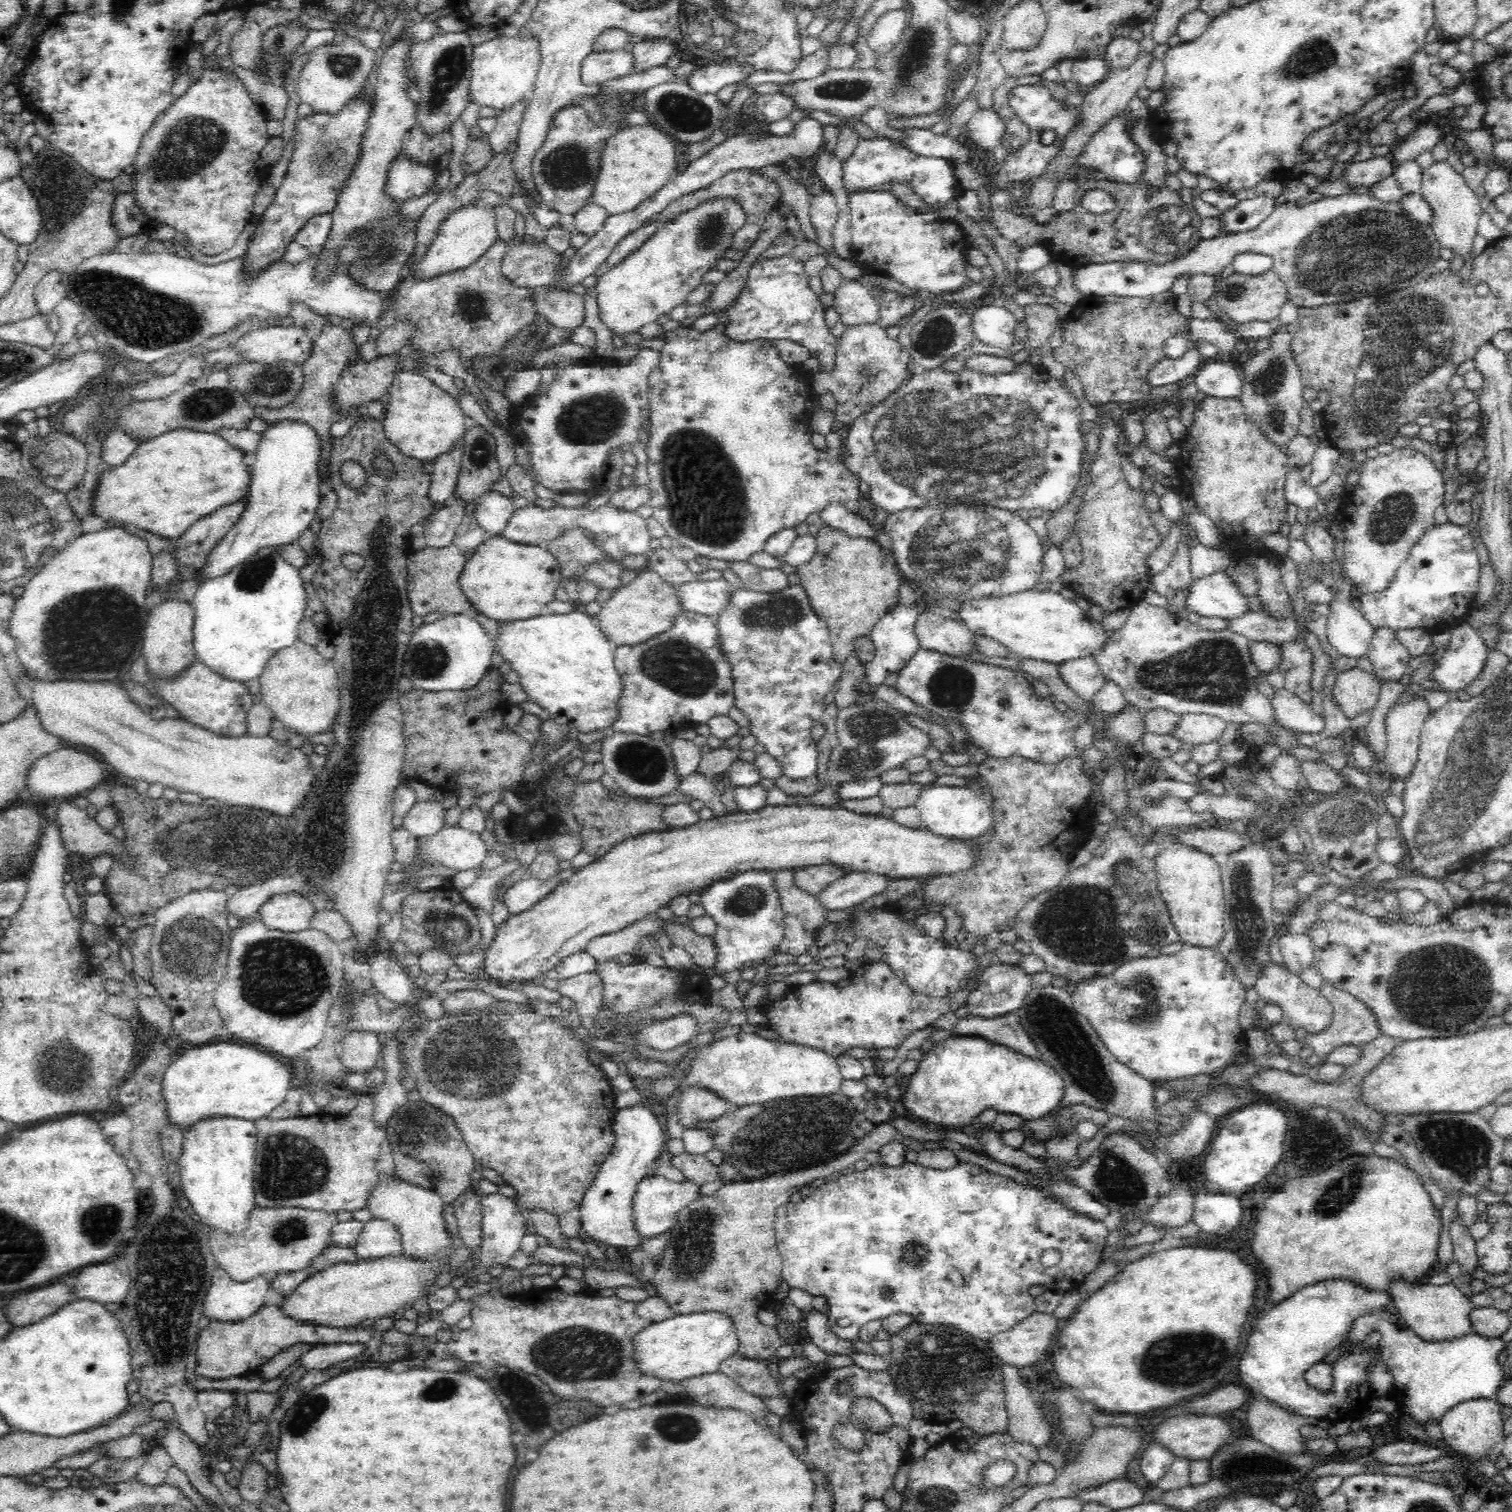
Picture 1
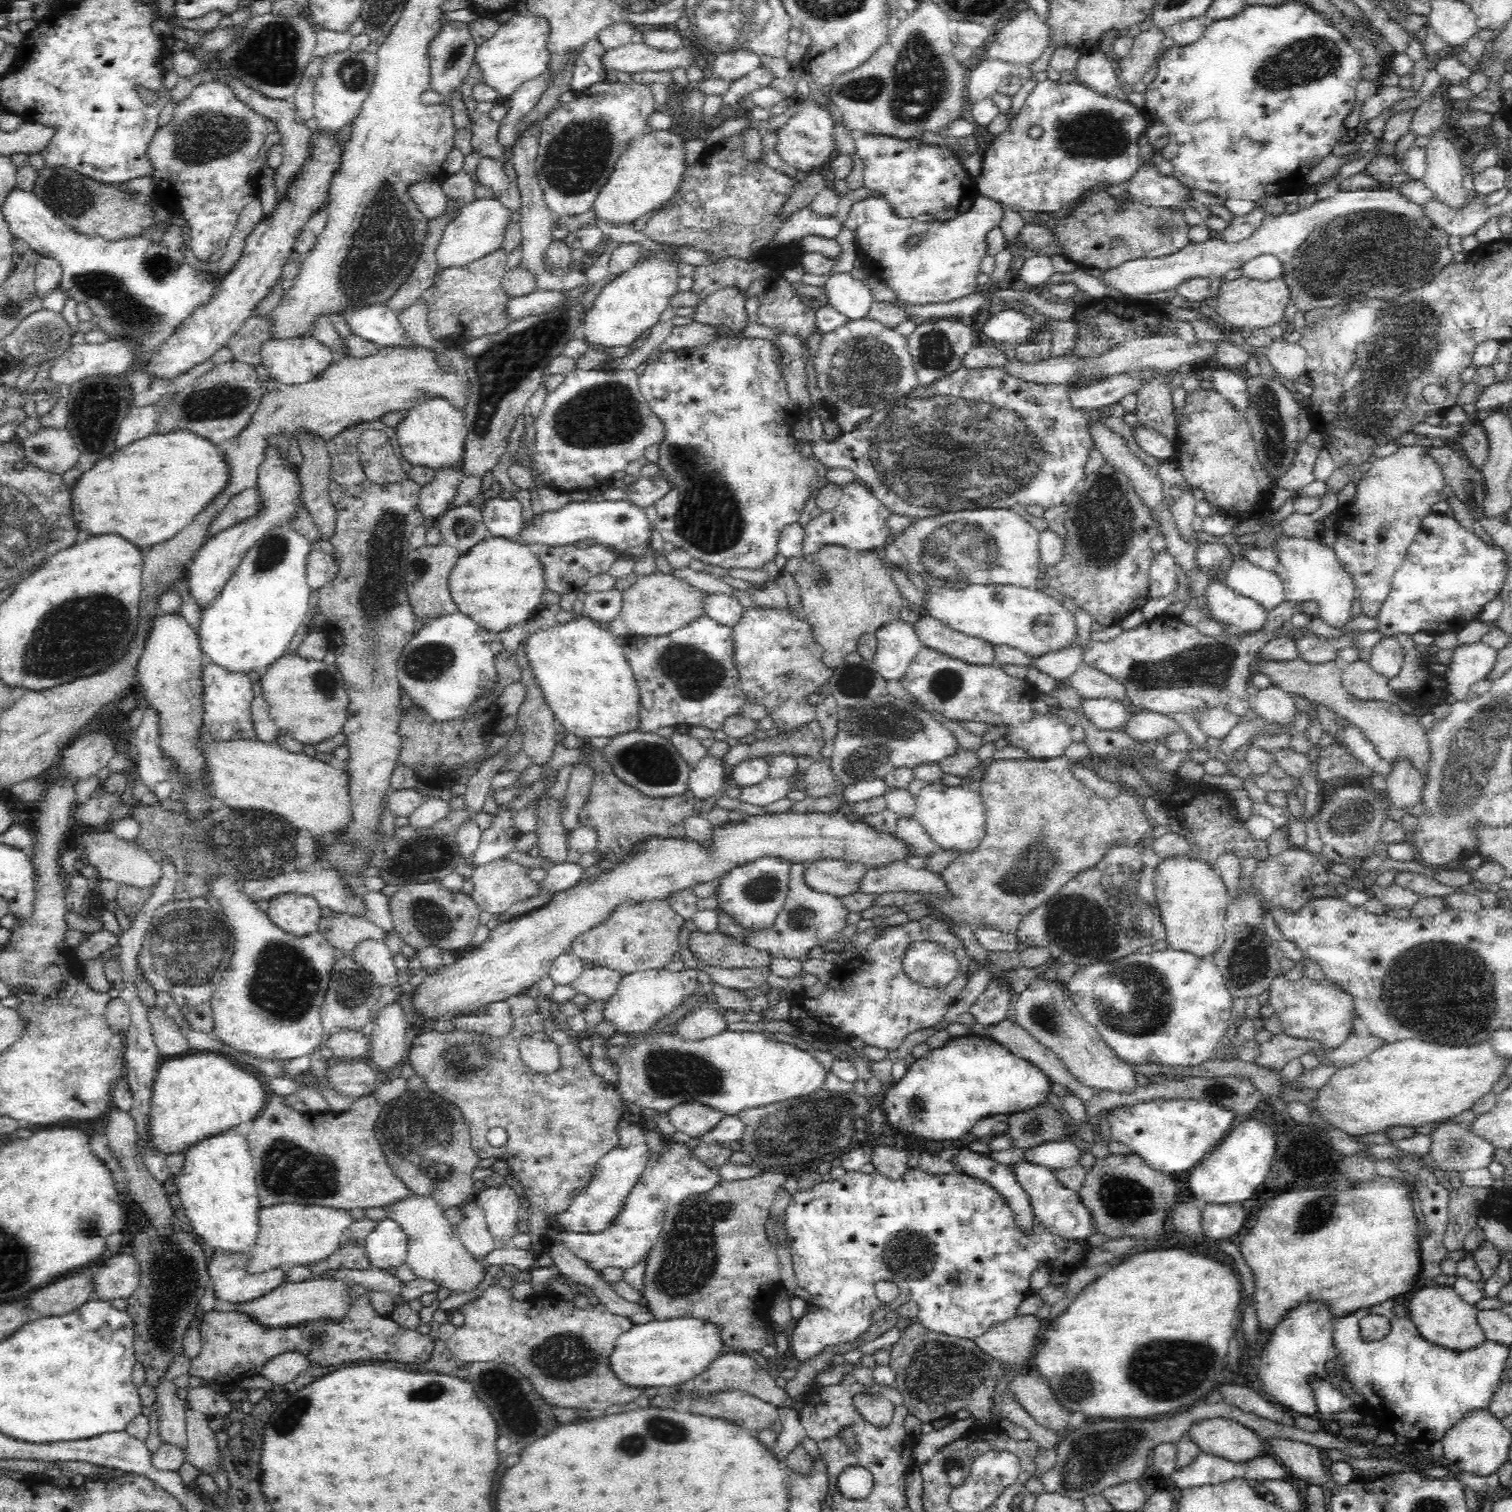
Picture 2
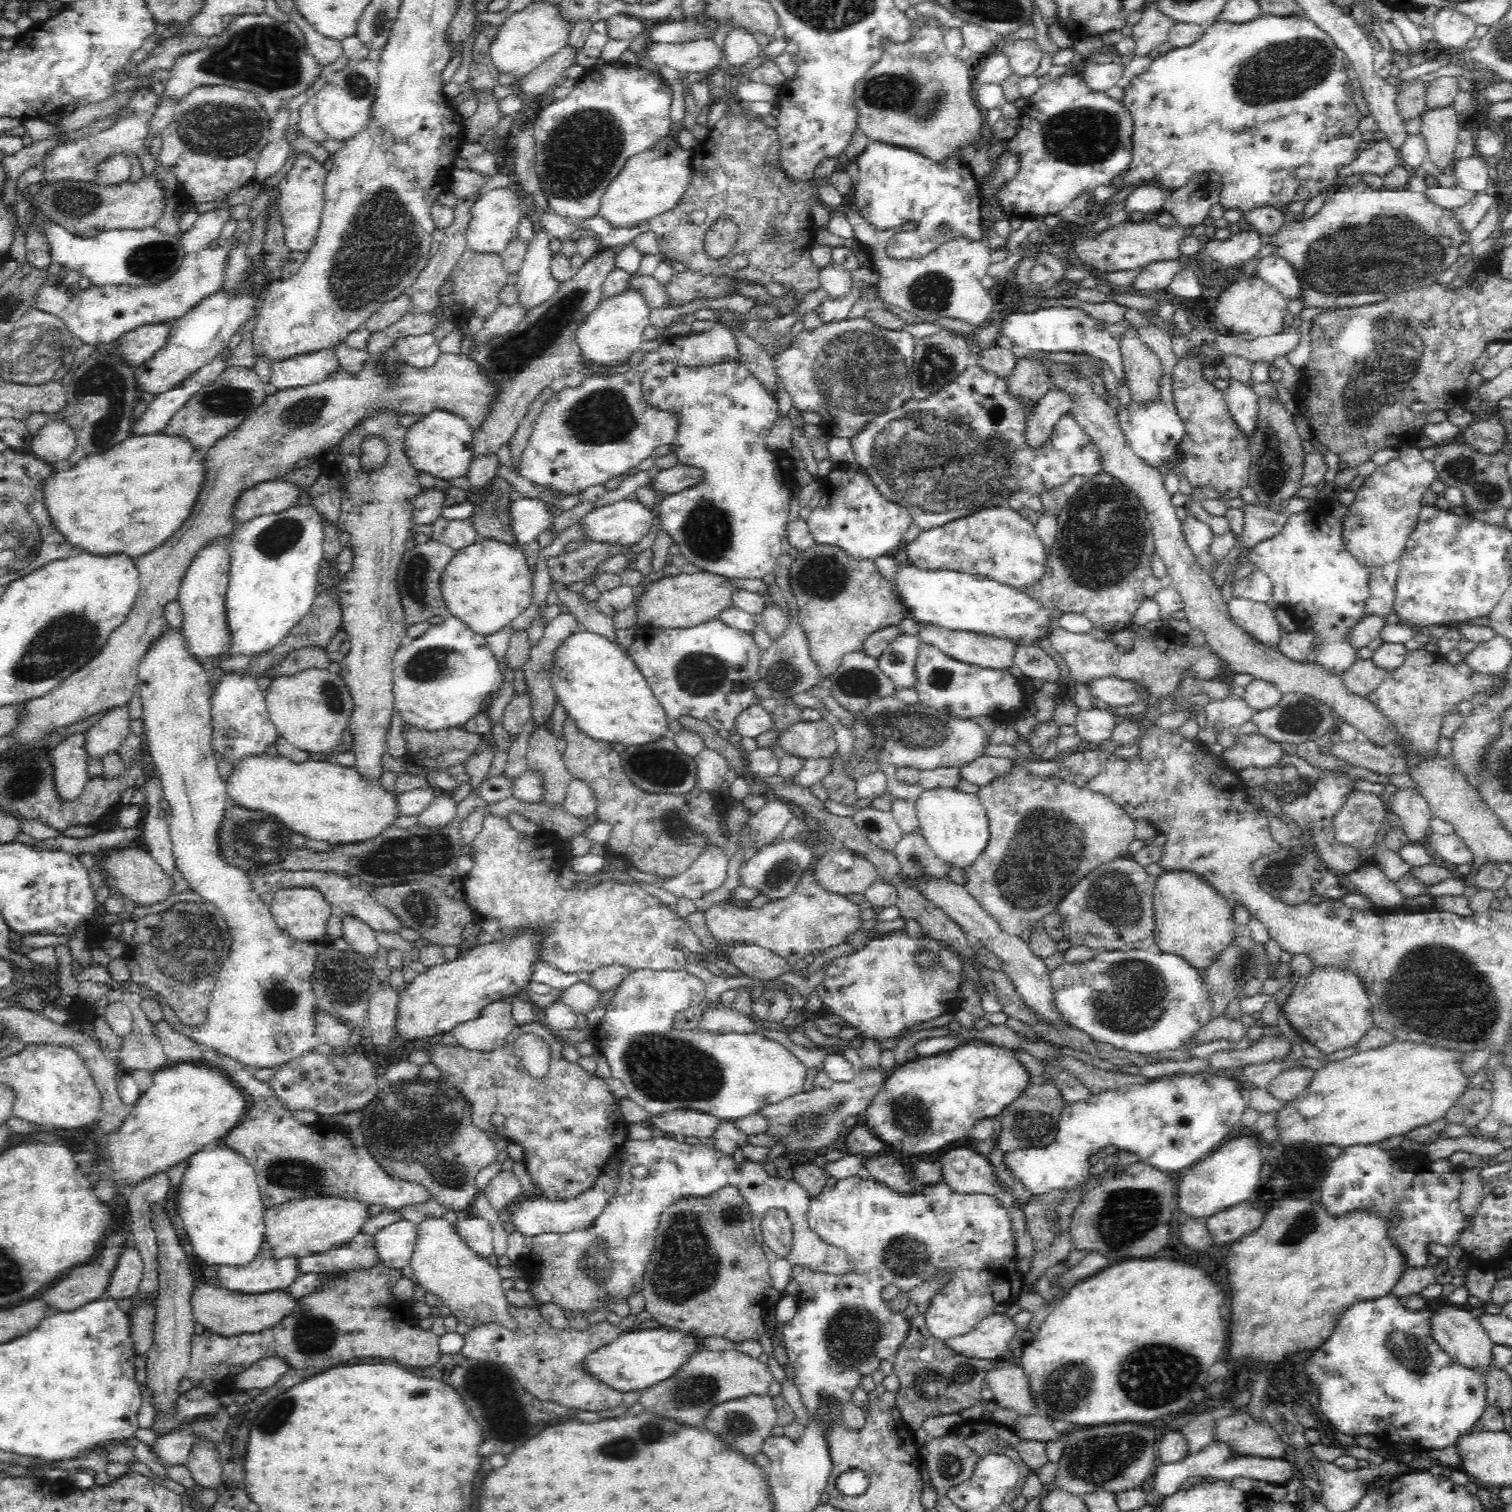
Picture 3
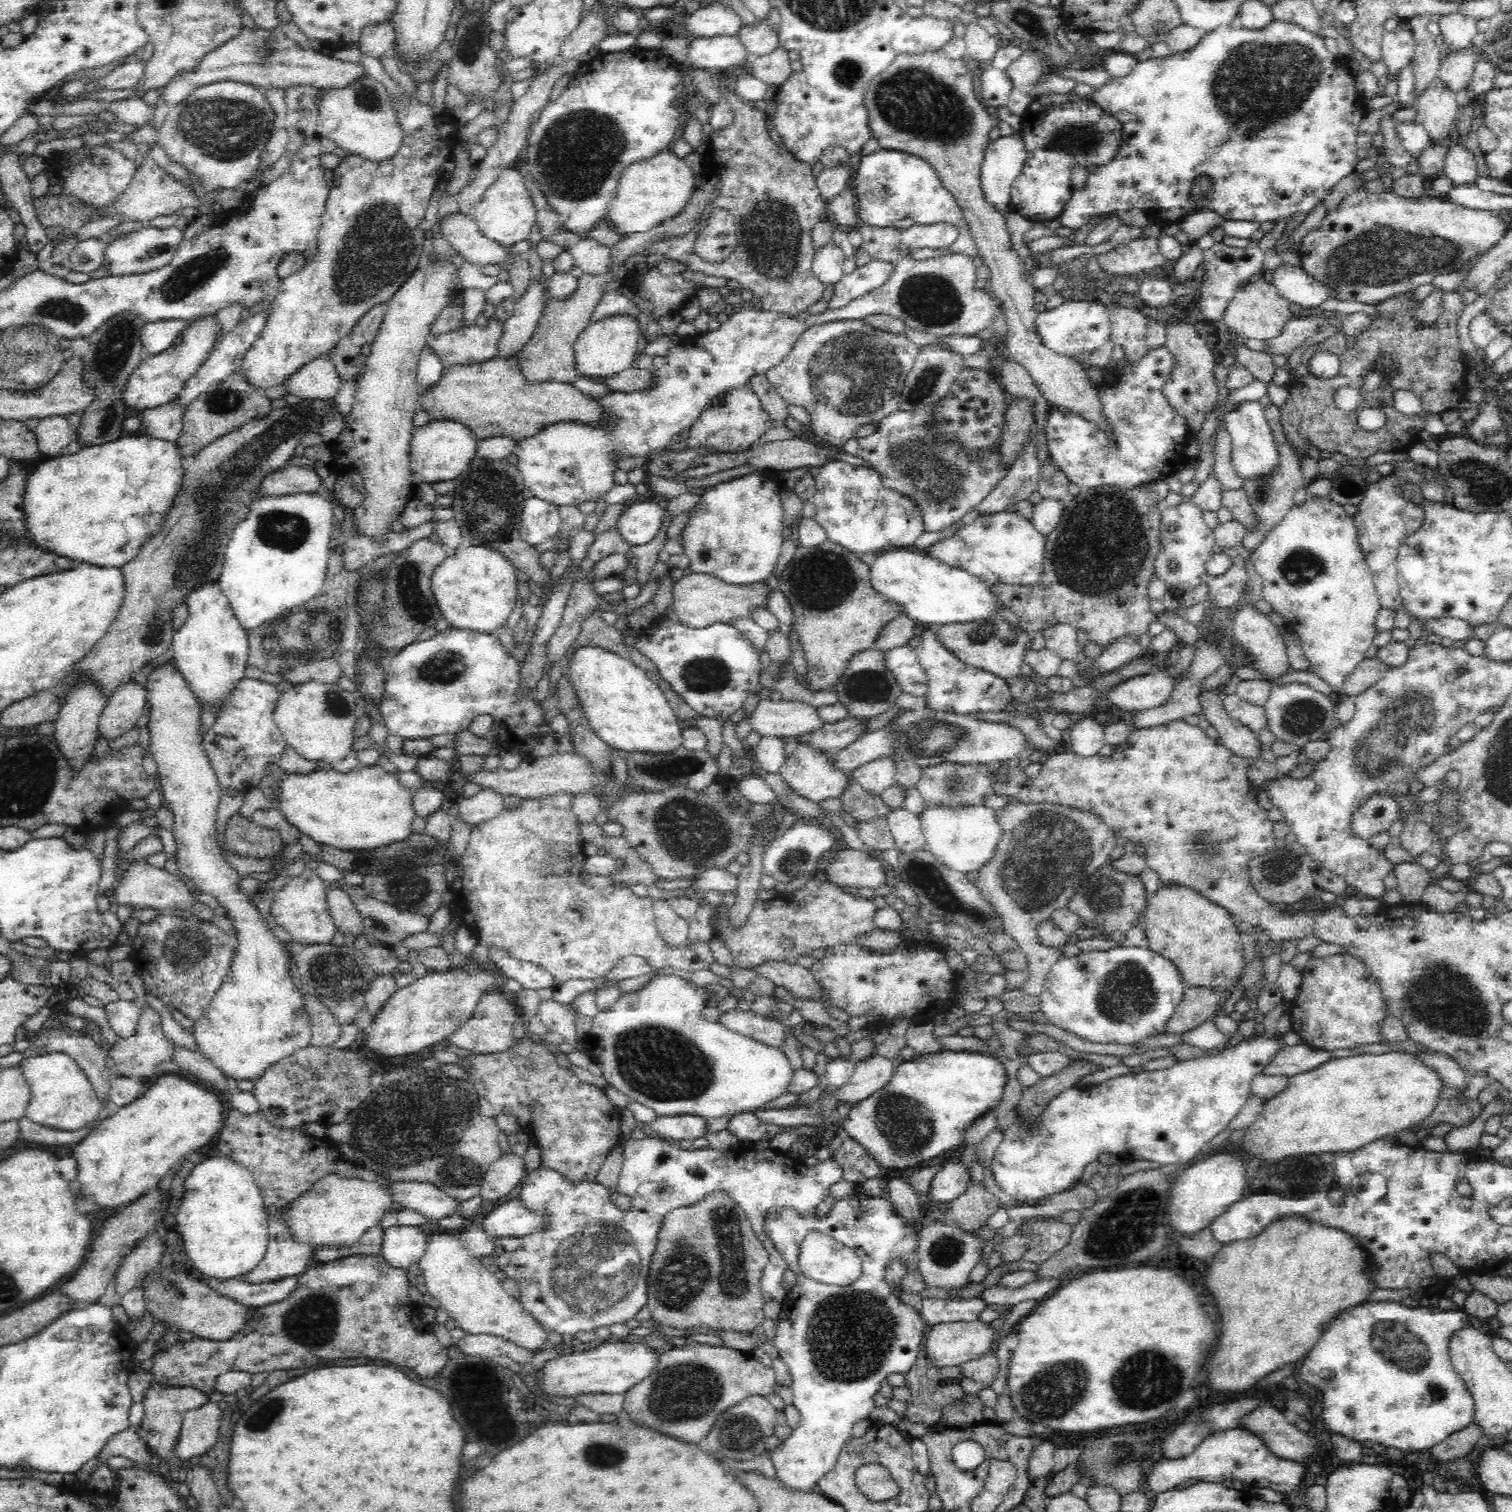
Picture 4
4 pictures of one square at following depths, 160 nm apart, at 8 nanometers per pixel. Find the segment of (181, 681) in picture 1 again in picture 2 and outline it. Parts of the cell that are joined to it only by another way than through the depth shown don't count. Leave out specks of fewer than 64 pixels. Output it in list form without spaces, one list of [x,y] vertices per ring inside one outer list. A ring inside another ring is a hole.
[[[205,661],[203,670],[204,691],[203,704],[205,707],[204,726],[215,737],[218,743],[228,743],[233,741],[258,741],[256,725],[253,719],[253,708],[251,707],[254,699],[253,684],[248,674],[244,672],[231,672],[226,667],[218,666],[214,662]]]

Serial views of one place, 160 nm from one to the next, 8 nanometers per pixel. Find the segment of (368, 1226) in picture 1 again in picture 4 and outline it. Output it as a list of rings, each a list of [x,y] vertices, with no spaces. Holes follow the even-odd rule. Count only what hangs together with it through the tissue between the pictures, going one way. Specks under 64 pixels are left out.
[[[392,1226],[385,1229],[381,1253],[390,1265],[407,1269],[420,1262],[428,1242],[429,1235],[418,1226]]]

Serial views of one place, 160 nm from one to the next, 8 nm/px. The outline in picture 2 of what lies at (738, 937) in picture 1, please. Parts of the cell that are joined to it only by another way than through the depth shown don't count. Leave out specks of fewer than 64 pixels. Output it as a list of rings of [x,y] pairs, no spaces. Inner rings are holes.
[[[770,855],[759,856],[753,861],[733,866],[720,880],[719,888],[714,896],[718,900],[719,908],[728,911],[738,923],[748,927],[748,930],[770,928],[788,896],[788,880],[792,864],[790,859]]]

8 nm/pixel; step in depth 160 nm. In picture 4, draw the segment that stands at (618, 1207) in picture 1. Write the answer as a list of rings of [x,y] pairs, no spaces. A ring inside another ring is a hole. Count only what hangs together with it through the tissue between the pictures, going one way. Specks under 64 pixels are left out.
[[[511,1199],[486,1214],[479,1226],[494,1239],[523,1237],[544,1228],[544,1219],[530,1215],[519,1199]]]

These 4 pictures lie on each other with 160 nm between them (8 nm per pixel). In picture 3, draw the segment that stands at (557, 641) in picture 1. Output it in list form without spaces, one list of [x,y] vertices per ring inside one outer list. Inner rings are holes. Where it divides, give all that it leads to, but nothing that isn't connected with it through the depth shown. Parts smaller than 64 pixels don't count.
[[[576,632],[556,650],[552,685],[559,703],[593,740],[624,747],[643,746],[671,737],[669,716],[634,659],[620,646],[591,632]]]

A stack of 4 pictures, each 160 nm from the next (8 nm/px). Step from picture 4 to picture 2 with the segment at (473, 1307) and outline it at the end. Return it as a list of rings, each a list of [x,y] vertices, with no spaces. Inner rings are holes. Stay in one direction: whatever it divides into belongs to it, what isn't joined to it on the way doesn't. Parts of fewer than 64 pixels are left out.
[[[410,1196],[404,1198],[402,1202],[386,1206],[386,1210],[390,1213],[389,1219],[398,1222],[408,1237],[405,1262],[412,1268],[416,1278],[429,1280],[454,1296],[462,1296],[462,1294],[472,1296],[472,1292],[480,1288],[480,1284],[486,1278],[486,1269],[462,1244],[455,1233],[454,1226],[446,1219],[446,1211],[440,1208],[433,1198]]]

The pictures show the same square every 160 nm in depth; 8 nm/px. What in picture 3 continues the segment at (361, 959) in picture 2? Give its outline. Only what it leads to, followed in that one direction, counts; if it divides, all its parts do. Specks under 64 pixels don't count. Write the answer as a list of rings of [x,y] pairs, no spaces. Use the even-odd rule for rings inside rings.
[[[344,913],[342,916],[342,938],[351,948],[362,956],[372,956],[379,947],[375,939],[376,931],[368,926],[360,917]]]

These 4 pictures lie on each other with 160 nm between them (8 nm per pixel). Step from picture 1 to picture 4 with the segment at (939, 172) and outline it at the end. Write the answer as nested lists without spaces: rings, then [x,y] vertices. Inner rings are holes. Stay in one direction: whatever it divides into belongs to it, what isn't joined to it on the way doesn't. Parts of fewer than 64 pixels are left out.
[[[878,149],[871,154],[855,159],[854,177],[851,181],[852,192],[857,202],[860,221],[869,226],[880,228],[893,227],[903,219],[914,220],[914,225],[931,226],[944,223],[958,231],[957,240],[948,247],[912,250],[916,261],[933,260],[946,255],[964,255],[968,259],[978,258],[979,252],[970,233],[964,214],[954,196],[942,184],[936,171],[923,158],[898,152],[897,150]]]

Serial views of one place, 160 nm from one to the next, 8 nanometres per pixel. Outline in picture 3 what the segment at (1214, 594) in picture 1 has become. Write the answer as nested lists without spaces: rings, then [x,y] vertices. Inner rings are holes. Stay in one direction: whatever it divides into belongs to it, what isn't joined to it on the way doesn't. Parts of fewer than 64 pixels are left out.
[[[1233,596],[1227,602],[1227,609],[1233,621],[1254,640],[1278,651],[1284,631],[1265,602],[1252,602]]]

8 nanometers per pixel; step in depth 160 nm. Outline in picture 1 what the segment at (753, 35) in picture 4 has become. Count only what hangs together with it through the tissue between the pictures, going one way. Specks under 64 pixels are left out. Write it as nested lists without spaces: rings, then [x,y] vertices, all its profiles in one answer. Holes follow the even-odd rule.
[[[733,61],[710,62],[694,70],[685,80],[694,91],[700,94],[716,94],[734,82],[746,80],[755,71],[754,65]]]

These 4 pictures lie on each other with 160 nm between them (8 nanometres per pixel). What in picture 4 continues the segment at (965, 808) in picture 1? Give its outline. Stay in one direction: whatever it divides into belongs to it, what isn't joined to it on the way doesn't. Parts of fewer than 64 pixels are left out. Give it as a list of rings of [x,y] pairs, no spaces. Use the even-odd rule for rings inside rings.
[[[971,806],[966,809],[927,809],[921,816],[921,828],[927,849],[946,868],[968,874],[980,870],[994,856],[1002,838],[1002,826],[997,812],[988,806]]]

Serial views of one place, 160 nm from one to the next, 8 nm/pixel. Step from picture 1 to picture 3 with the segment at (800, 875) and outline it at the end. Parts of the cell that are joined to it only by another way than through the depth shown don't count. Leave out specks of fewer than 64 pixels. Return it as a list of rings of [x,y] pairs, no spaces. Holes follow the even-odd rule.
[[[847,848],[854,855],[854,863],[846,870],[838,870],[832,862],[835,851],[825,852],[814,862],[814,877],[822,887],[829,891],[847,895],[848,893],[862,894],[869,886],[879,881],[877,868],[860,852]]]

